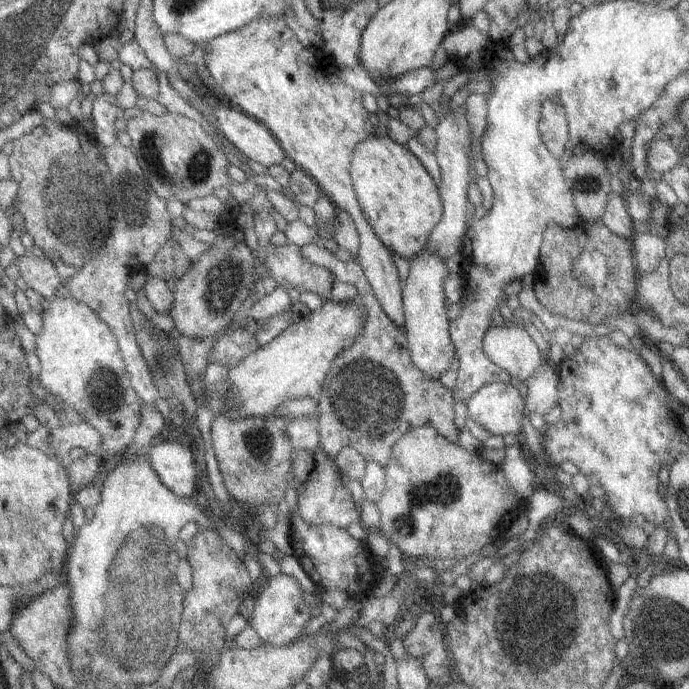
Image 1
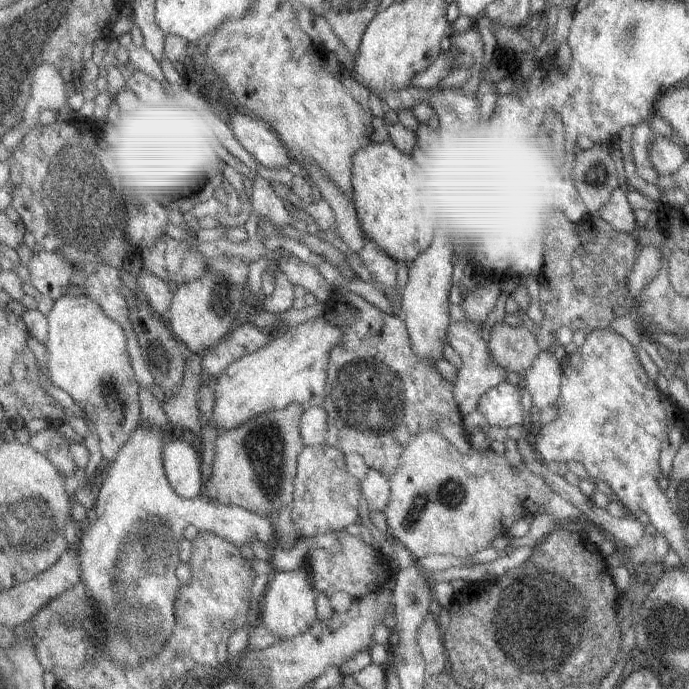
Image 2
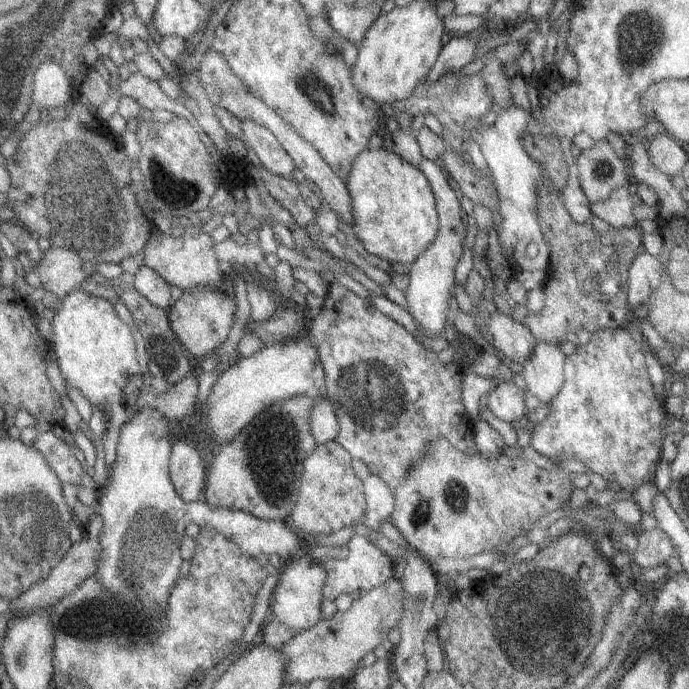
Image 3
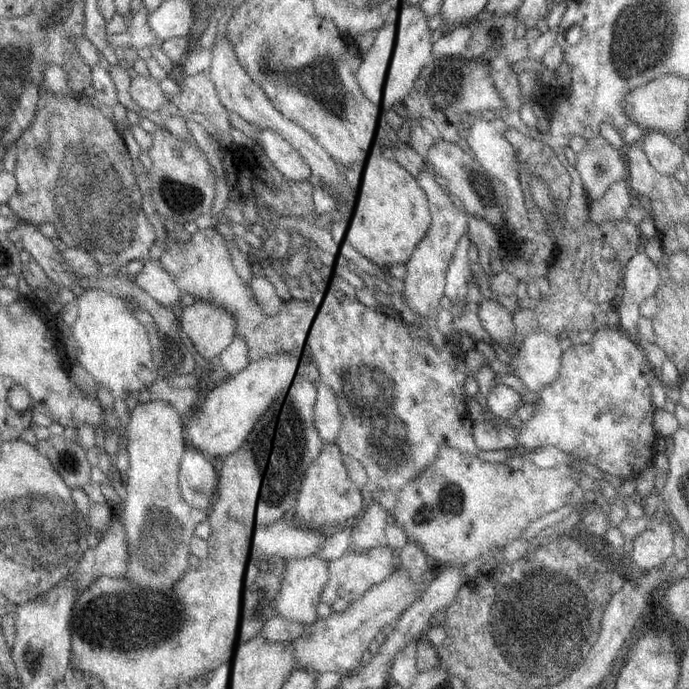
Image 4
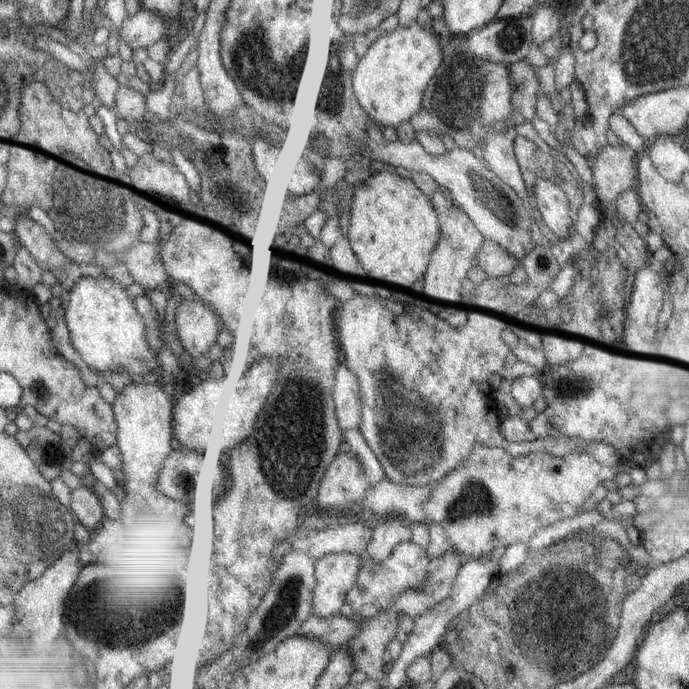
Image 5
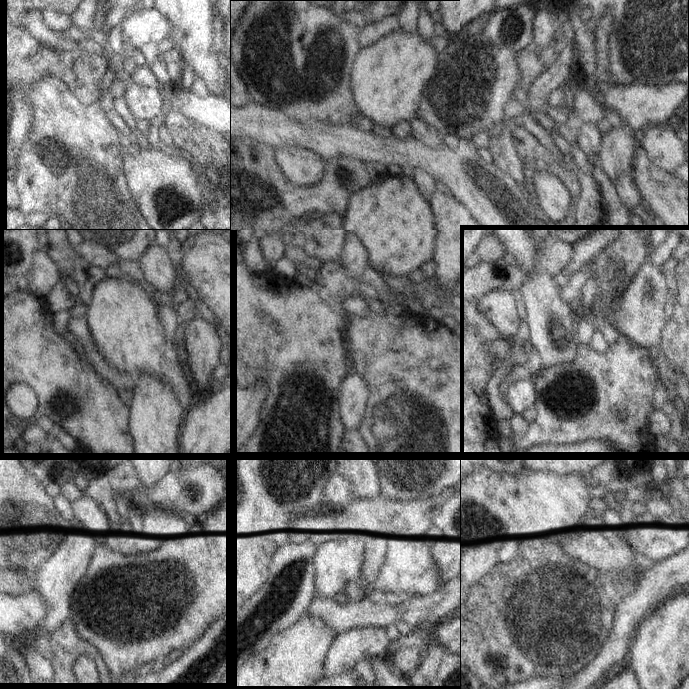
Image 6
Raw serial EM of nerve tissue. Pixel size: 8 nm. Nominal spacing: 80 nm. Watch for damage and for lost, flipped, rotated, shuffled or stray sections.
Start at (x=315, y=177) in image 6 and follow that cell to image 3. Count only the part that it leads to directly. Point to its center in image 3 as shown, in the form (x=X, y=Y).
(x=273, y=157)

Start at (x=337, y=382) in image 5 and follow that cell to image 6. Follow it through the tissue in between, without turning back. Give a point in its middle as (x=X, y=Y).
(x=352, y=398)

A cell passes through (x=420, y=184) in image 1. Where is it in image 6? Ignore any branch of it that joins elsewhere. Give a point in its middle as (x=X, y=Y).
(x=388, y=224)

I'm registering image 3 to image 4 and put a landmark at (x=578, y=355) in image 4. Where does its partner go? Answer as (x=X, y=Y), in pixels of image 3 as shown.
(x=584, y=356)

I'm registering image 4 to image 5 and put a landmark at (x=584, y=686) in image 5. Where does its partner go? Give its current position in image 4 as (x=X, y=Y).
(x=570, y=688)

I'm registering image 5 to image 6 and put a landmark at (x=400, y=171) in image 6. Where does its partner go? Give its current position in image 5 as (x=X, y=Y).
(x=402, y=177)

